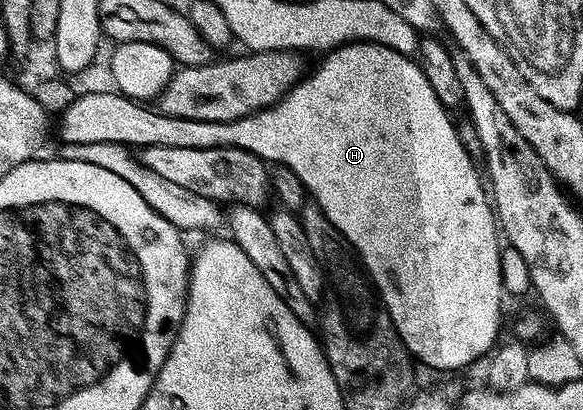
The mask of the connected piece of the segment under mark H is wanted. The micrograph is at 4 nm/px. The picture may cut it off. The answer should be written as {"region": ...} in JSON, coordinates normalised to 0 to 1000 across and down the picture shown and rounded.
{"region":[[[600,105],[573,117],[551,156],[545,176],[532,173],[501,215],[475,254],[439,273],[434,283],[419,283],[415,293],[400,293],[393,302],[376,298],[348,298],[285,283],[274,268],[261,273],[247,251],[209,234],[206,224],[173,229],[132,229],[118,259],[103,276],[105,332],[113,354],[190,349],[220,356],[223,363],[266,356],[274,359],[331,359],[334,366],[357,361],[407,359],[434,371],[444,388],[456,395],[473,395],[477,402],[497,410],[520,444],[528,476],[549,502],[557,529],[571,544],[571,554],[605,602],[612,620],[617,651],[630,666],[645,715],[654,724],[664,766],[681,807],[679,820],[691,832],[710,880],[731,888],[736,898],[798,898],[816,883],[823,868],[837,871],[854,837],[852,817],[859,810],[859,727],[863,710],[858,673],[858,620],[863,602],[856,583],[854,537],[840,471],[828,446],[828,429],[818,422],[811,402],[813,383],[794,356],[784,324],[786,305],[777,302],[772,266],[763,263],[746,239],[746,220],[739,220],[739,200],[732,200],[732,180],[726,180],[720,154],[707,134],[681,129],[660,110],[638,105]]]}

